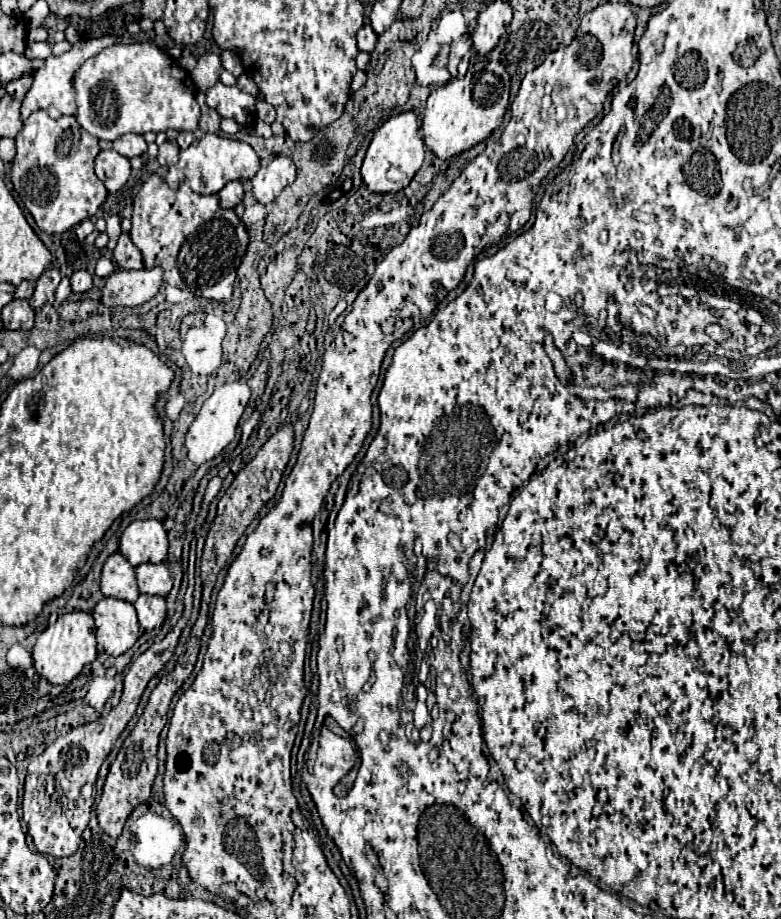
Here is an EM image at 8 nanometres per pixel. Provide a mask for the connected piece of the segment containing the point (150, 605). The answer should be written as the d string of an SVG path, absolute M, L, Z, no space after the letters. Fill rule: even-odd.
M140 594L136 600L136 612L138 612L138 622L144 630L154 630L160 628L164 618L166 618L166 600L156 598L150 594Z

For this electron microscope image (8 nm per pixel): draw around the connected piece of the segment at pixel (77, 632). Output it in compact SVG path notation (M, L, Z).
M68 612L58 616L54 624L50 624L36 640L32 648L34 668L36 672L46 678L52 684L68 684L72 678L76 678L82 668L96 660L96 638L94 638L94 618L90 612Z

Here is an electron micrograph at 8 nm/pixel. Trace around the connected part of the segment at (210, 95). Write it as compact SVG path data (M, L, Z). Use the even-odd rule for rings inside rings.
M216 82L206 92L206 104L224 118L234 118L240 126L252 122L256 116L256 98L242 92L238 86L224 86Z

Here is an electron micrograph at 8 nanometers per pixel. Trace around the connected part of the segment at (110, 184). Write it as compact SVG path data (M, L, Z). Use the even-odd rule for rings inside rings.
M102 150L96 158L96 176L110 194L116 194L128 182L130 162L114 150Z

